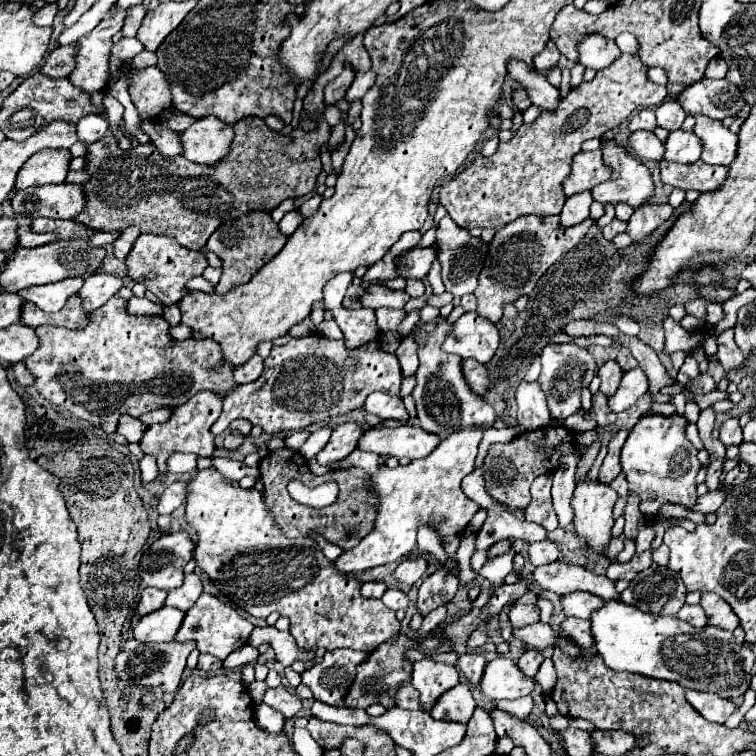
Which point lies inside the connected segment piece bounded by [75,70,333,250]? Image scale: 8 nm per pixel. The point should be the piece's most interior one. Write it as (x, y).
(265, 168)

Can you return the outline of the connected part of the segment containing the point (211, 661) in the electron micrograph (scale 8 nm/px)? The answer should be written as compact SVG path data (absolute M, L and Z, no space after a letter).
M201 654L197 668L199 668L201 672L217 672L217 670L223 668L223 662L221 662L219 658L211 656L211 654Z

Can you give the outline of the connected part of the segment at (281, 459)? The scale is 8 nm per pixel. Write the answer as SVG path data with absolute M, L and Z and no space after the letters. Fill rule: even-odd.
M279 448L279 450L267 452L267 456L259 464L259 472L261 472L261 480L265 484L265 496L263 498L269 506L269 510L273 510L273 516L277 518L277 524L281 526L281 532L285 536L299 538L299 536L305 536L311 530L317 530L331 544L337 544L343 550L351 550L355 544L359 544L357 538L367 536L373 530L373 520L377 516L377 494L375 494L375 490L371 486L371 478L365 470L351 468L351 470L337 470L337 472L329 472L329 474L323 474L323 476L315 476L309 470L307 460L303 458L301 452L295 452L291 448ZM293 478L305 482L307 486L337 482L337 486L339 486L337 500L331 506L325 506L325 508L311 508L311 506L303 506L303 504L295 502L287 492L287 484ZM349 528L355 528L355 534L347 538Z

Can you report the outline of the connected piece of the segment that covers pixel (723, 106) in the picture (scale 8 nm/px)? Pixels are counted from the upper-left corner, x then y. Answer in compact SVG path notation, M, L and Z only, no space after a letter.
M701 78L677 96L677 102L687 114L705 114L713 120L737 116L745 108L745 98L739 86L727 80Z

